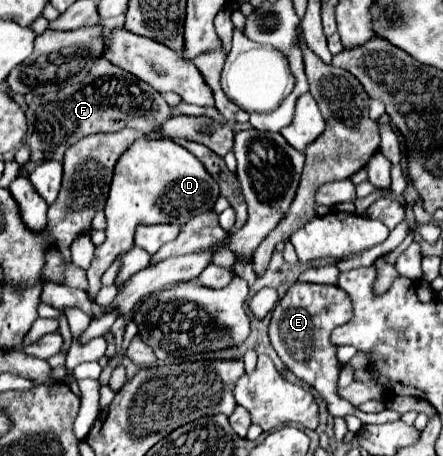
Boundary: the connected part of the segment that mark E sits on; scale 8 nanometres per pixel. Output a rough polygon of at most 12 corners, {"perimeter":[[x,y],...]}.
{"perimeter":[[296,282],[276,304],[270,340],[332,416],[384,424],[401,415],[352,410],[336,394],[330,334],[352,318],[338,286]]}

